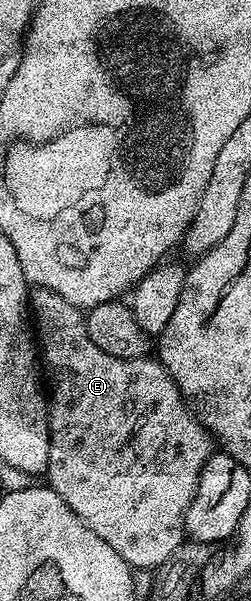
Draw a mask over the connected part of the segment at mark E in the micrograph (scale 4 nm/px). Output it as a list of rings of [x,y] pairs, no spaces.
[[[33,289],[30,294],[30,318],[34,323],[34,334],[38,339],[38,354],[42,359],[43,369],[46,371],[46,378],[52,381],[50,386],[50,401],[48,403],[48,431],[50,432],[50,456],[48,457],[48,468],[46,471],[47,485],[51,486],[66,504],[84,521],[94,532],[94,536],[102,536],[118,556],[129,566],[140,572],[155,571],[166,560],[170,560],[174,548],[183,546],[186,541],[184,533],[184,513],[190,508],[190,500],[194,500],[194,492],[198,488],[198,480],[206,460],[214,452],[214,439],[207,428],[200,423],[191,410],[184,405],[184,398],[180,390],[174,384],[174,380],[168,374],[168,370],[159,360],[152,356],[143,358],[119,358],[110,356],[94,344],[88,335],[88,323],[81,307],[70,304],[58,296],[53,290]]]

